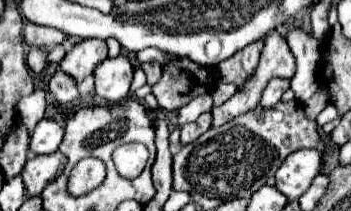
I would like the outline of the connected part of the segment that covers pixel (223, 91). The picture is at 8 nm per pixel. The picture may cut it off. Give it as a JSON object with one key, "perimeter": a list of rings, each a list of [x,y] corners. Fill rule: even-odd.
{"perimeter":[[[216,83],[216,87],[212,89],[212,97],[214,97],[214,107],[222,105],[224,101],[228,101],[234,93],[236,93],[236,85],[234,83]]]}

